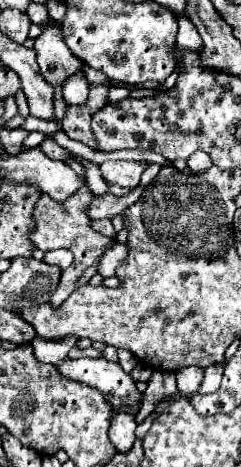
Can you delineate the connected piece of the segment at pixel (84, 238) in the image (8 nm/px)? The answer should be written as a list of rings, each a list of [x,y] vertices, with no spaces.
[[[85,184],[77,194],[73,194],[73,196],[71,196],[69,200],[65,200],[65,202],[53,202],[49,196],[43,194],[43,196],[37,200],[37,206],[35,206],[35,210],[33,210],[33,230],[31,230],[31,234],[29,234],[29,240],[31,240],[39,250],[43,250],[43,252],[47,252],[49,246],[53,246],[53,248],[67,248],[67,250],[71,250],[73,256],[75,256],[73,264],[71,264],[67,270],[63,270],[59,288],[57,288],[57,290],[53,292],[53,296],[51,296],[53,306],[59,306],[61,302],[65,302],[65,300],[69,298],[69,294],[75,290],[75,286],[77,286],[79,278],[83,276],[83,272],[85,272],[89,266],[93,266],[93,264],[109,250],[109,246],[113,244],[111,238],[107,238],[107,236],[103,236],[103,234],[99,234],[97,230],[91,228],[91,218],[89,218],[89,214],[87,214],[91,202],[93,202],[93,192],[91,192],[89,186]]]

